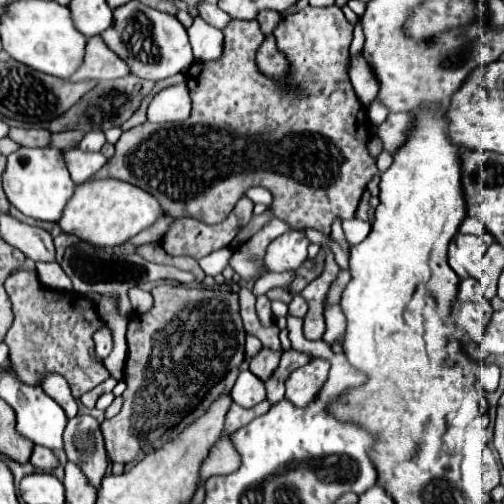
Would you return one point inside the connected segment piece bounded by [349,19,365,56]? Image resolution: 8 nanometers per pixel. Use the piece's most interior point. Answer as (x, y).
(358, 40)

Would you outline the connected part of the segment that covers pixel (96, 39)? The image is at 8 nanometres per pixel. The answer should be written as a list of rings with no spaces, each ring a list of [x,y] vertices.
[[[93,36],[87,40],[85,58],[79,70],[69,78],[71,82],[81,80],[115,80],[127,76],[129,70],[123,64],[123,60],[107,48],[101,36]]]

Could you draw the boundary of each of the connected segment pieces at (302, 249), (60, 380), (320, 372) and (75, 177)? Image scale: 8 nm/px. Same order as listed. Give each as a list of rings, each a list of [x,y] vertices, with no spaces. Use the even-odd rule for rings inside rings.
[[[289,230],[275,238],[265,250],[265,270],[267,272],[289,272],[297,270],[307,258],[309,238],[299,230]]]
[[[47,374],[47,378],[43,380],[41,388],[65,410],[67,418],[73,418],[77,414],[77,402],[71,396],[71,390],[69,390],[69,386],[67,386],[67,382],[65,382],[63,376],[59,376],[59,374]]]
[[[311,360],[309,364],[291,372],[291,376],[285,382],[285,398],[295,406],[307,406],[315,400],[319,386],[323,386],[323,382],[327,380],[327,370],[327,362]]]
[[[69,148],[63,152],[67,170],[75,184],[87,182],[105,162],[107,158],[101,152],[85,152],[81,148]]]

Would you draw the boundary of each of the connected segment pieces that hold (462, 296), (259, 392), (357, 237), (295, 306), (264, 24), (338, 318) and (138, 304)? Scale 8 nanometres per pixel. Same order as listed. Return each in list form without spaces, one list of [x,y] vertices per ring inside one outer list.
[[[467,278],[459,284],[459,300],[465,302],[479,302],[483,298],[483,290],[477,288],[477,280],[475,278]]]
[[[243,370],[231,390],[231,398],[235,404],[243,408],[253,408],[255,404],[263,402],[267,398],[265,384],[249,370]]]
[[[357,218],[343,222],[343,232],[345,232],[345,238],[347,238],[347,242],[351,246],[363,242],[367,238],[369,230],[371,230],[371,224],[369,222],[363,222],[363,220],[357,220]]]
[[[293,294],[293,300],[289,304],[289,316],[295,316],[295,318],[305,318],[307,314],[307,304],[303,302],[303,298],[299,298],[299,294]]]
[[[265,10],[265,12],[261,12],[257,16],[257,22],[259,22],[263,34],[271,34],[273,28],[279,24],[279,20],[281,20],[281,14],[279,12],[273,12],[273,10]]]
[[[339,304],[325,308],[325,324],[327,324],[327,330],[323,334],[323,342],[327,342],[331,346],[337,342],[337,338],[341,338],[343,330],[345,330],[345,318],[343,318]]]
[[[137,286],[129,290],[129,300],[137,312],[147,312],[151,308],[151,294]]]

